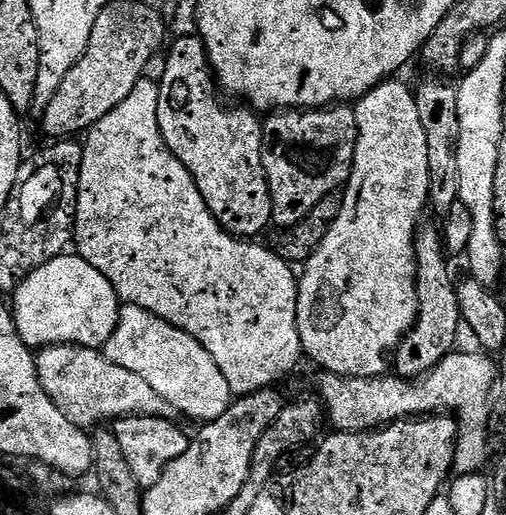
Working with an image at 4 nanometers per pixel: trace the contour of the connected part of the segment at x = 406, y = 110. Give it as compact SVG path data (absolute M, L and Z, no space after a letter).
M390 78L373 87L366 96L362 96L356 101L355 111L357 114L357 145L355 146L355 158L353 159L353 173L349 176L349 183L343 189L343 199L341 209L339 210L339 218L335 218L335 222L327 230L327 234L323 238L323 242L317 244L317 249L311 254L311 258L306 260L299 272L297 281L297 325L299 326L299 338L301 339L301 351L306 357L309 356L322 369L322 373L331 376L344 376L348 379L355 378L375 378L376 376L384 376L390 371L391 357L396 353L397 348L401 345L401 339L406 336L412 329L413 323L417 321L417 230L423 223L421 215L427 212L429 208L429 171L427 170L427 134L423 131L423 121L419 118L419 106L417 98L412 87L408 88L403 81L397 80L401 78Z

